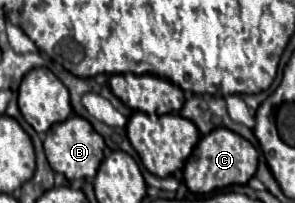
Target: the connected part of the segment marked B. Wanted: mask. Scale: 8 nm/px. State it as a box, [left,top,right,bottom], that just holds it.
[44,116,104,180]

